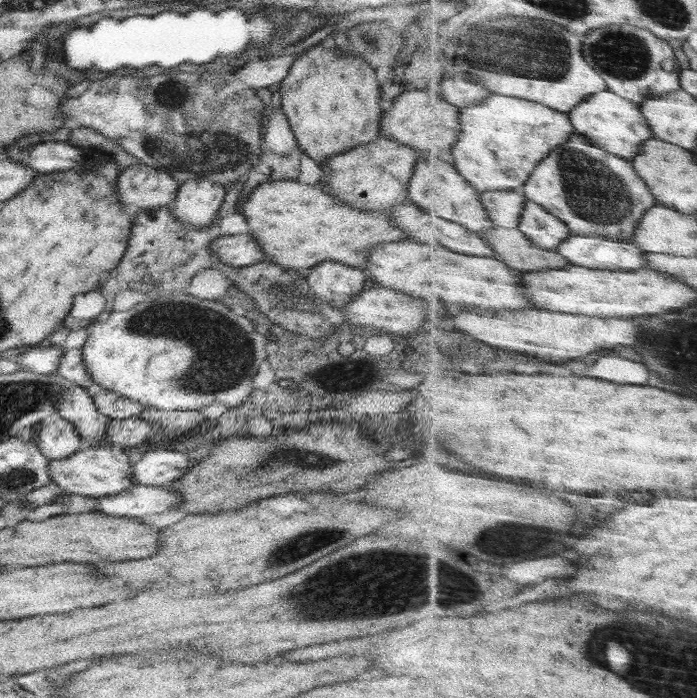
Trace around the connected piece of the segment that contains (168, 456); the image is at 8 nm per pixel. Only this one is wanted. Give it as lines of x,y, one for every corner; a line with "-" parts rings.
168,450
142,451
135,459
132,458
131,466
133,466
133,469
131,470
131,478
133,478
133,482
136,485
167,486
174,482
181,474
184,474
187,468
194,463
197,463
194,456
182,454
182,452
168,452

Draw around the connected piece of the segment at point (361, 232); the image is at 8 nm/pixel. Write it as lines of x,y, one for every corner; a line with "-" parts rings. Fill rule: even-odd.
280,179
262,183
254,188
247,199
242,200
239,212
245,216
249,226
248,234
258,243
262,253
266,254
266,260
280,265
282,269
309,269
320,262
340,262
344,266
363,270
368,264
370,248
382,242
408,241
404,238
406,233
392,226
390,218
384,212
368,212
368,210
360,212
348,208
346,202
336,202
336,200
337,198
329,194
329,188
321,181
312,186
297,180

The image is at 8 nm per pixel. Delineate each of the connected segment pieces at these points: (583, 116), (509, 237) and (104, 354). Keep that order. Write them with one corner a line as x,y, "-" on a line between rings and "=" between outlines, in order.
610,89
588,97
570,111
569,115
578,133
586,135
596,146
627,159
637,157
641,153
642,145
656,138
653,127
641,111
641,104
624,98
=
496,227
479,234
493,246
500,260
522,272
563,269
571,264
562,253
536,245
519,229
=
183,292
178,294
157,293
157,295
151,295
145,302
130,308
130,310
113,312
108,319
103,322
95,321
87,326
87,331
88,338
81,348
81,351
83,361
86,365
86,371
90,373
92,381
96,384
100,384
102,388
111,390
128,400
140,402
145,409
152,407
165,411
200,411
201,408
210,406
210,404
214,404
214,402
222,402
222,404
228,404
228,406
232,406
232,408
238,406
238,402
241,403
243,400
246,400
252,393
254,374
258,372
260,362
264,362
269,355
267,347
271,342
270,338
262,336
262,334
252,326
252,320
250,320
250,318
244,318
244,315
236,315
229,308
226,308
226,305
222,302
200,300
200,298
195,298

